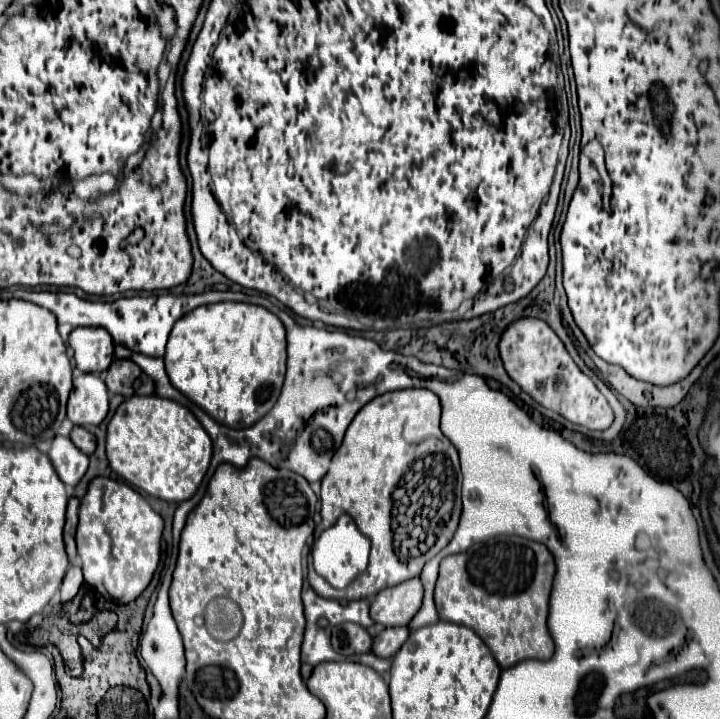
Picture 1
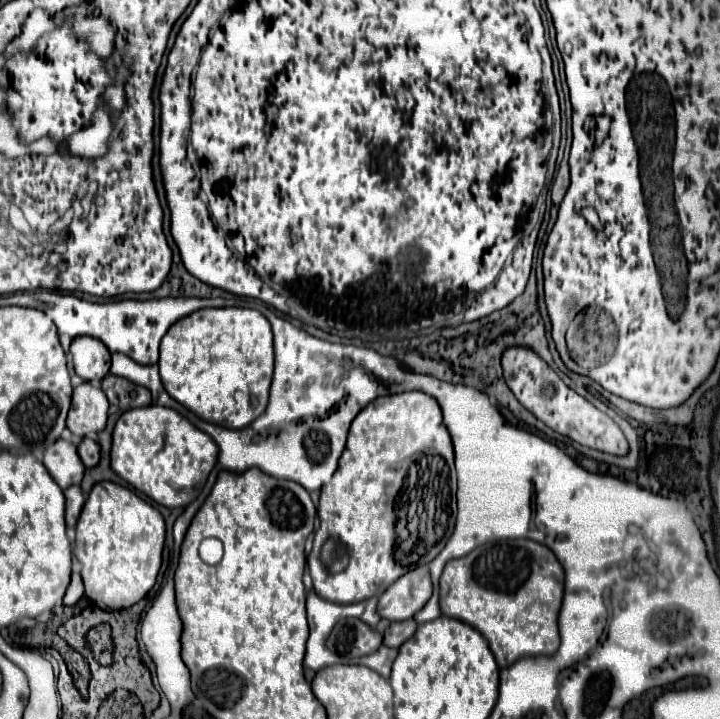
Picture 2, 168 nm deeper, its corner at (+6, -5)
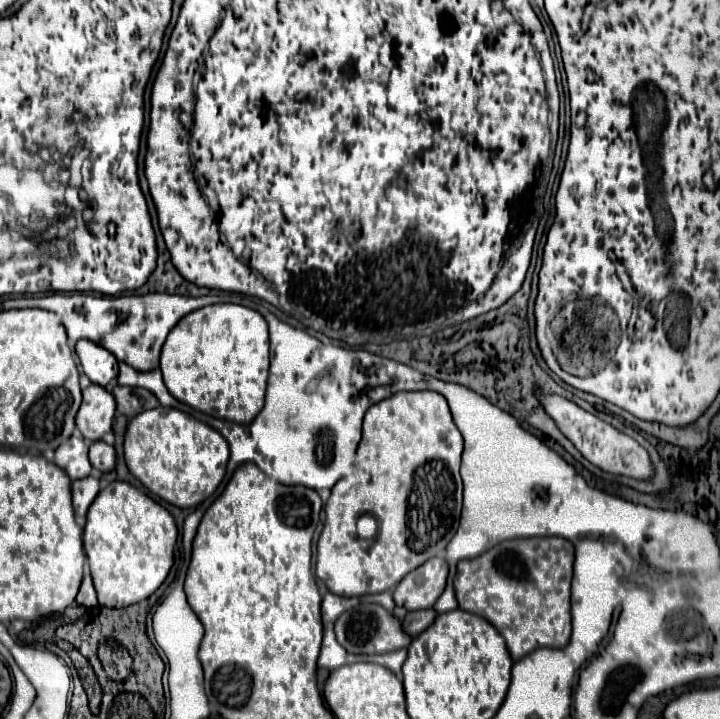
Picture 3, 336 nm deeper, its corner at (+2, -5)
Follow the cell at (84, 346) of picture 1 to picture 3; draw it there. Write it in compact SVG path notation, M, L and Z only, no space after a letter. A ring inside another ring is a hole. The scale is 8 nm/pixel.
M82 339L76 343L76 353L80 357L80 365L84 373L92 383L106 387L118 375L118 369L116 369L118 361L110 351Z

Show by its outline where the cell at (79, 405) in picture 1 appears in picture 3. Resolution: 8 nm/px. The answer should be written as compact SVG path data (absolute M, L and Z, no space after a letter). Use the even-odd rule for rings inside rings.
M90 385L82 391L84 401L76 415L76 427L88 441L100 441L104 433L112 431L116 401L110 391L100 385Z

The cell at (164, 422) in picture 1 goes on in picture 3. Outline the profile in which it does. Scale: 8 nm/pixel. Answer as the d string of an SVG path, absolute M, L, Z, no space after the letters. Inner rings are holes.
M156 407L134 417L124 437L124 457L130 473L150 493L176 507L196 507L210 497L226 475L228 441L210 425L172 407Z

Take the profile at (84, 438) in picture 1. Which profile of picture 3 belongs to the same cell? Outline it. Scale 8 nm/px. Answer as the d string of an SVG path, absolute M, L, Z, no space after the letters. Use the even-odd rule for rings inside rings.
M96 441L90 447L90 463L100 473L110 473L116 467L116 449L104 441Z

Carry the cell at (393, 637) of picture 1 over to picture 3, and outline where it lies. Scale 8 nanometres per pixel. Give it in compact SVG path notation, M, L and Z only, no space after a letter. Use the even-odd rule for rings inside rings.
M422 609L422 611L410 611L404 619L404 631L410 635L410 637L416 637L418 633L422 633L426 627L432 625L432 621L436 619L436 611L434 609Z

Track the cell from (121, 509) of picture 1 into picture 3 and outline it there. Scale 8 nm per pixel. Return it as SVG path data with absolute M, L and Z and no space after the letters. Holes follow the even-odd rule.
M122 481L102 489L88 509L84 527L84 549L98 603L118 609L148 599L164 583L174 565L176 537L174 517L140 489Z

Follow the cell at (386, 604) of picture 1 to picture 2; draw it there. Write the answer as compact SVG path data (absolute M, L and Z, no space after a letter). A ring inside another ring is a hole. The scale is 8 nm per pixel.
M428 567L412 569L378 599L378 615L388 621L406 621L418 613L432 595Z

